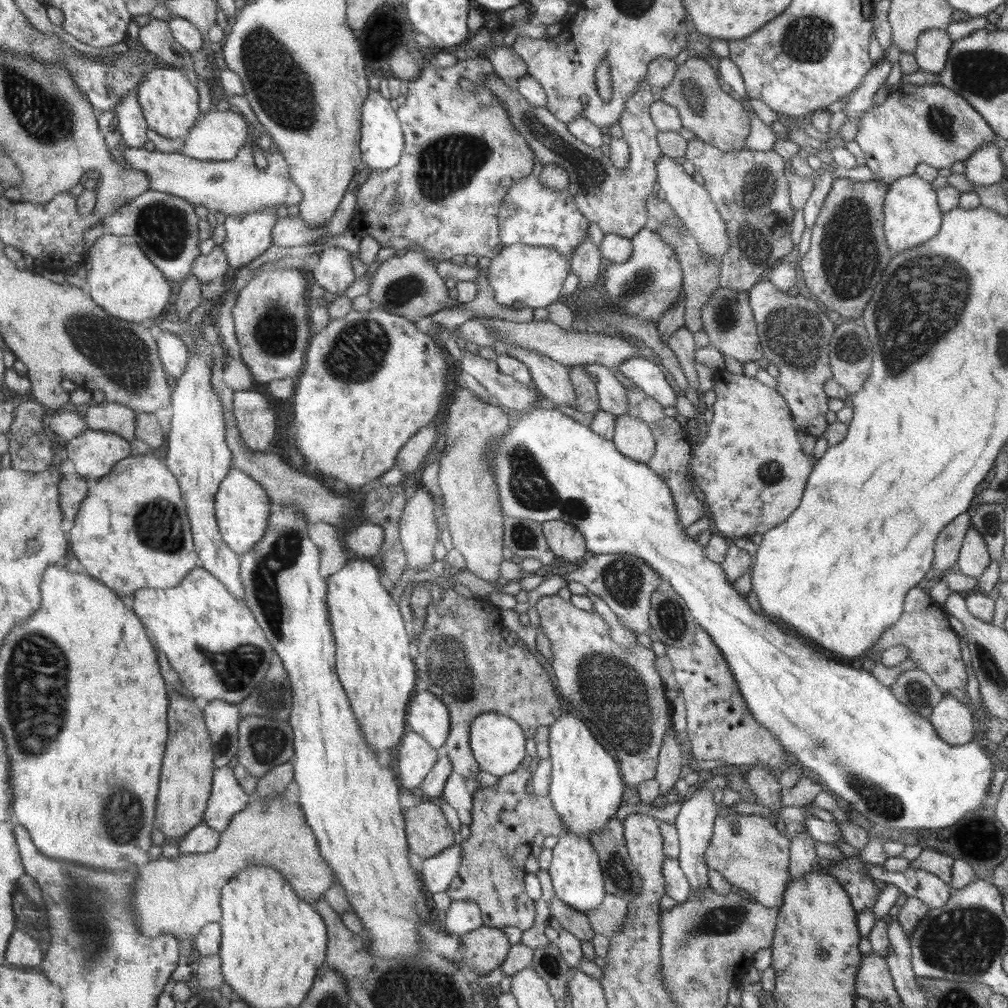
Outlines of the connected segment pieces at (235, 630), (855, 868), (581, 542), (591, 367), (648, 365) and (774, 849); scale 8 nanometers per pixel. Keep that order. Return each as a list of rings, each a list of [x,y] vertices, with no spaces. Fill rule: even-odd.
[[[193,568],[178,586],[172,588],[140,587],[134,591],[132,610],[148,630],[156,648],[166,655],[170,666],[180,676],[190,696],[208,702],[222,700],[236,705],[248,698],[255,688],[262,685],[275,650],[264,631],[252,617],[241,598],[234,598],[226,587],[204,568]]]
[[[846,857],[837,865],[828,866],[825,872],[842,885],[857,915],[863,910],[873,909],[881,890],[874,884],[860,859]]]
[[[560,520],[541,523],[546,543],[550,551],[558,558],[570,563],[581,563],[587,552],[586,542],[582,533],[572,524]]]
[[[587,364],[583,367],[595,380],[599,408],[613,415],[628,413],[627,390],[610,371],[610,367],[603,364]]]
[[[638,356],[622,361],[616,368],[663,407],[676,406],[677,394],[666,381],[660,365]]]
[[[758,814],[717,816],[703,858],[709,870],[720,872],[734,889],[768,908],[779,908],[792,879],[789,876],[790,847],[790,838],[778,829],[773,817],[771,820]]]

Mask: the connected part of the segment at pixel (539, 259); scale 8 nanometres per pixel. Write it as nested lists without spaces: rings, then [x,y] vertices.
[[[520,243],[503,246],[502,250],[490,259],[488,267],[484,268],[496,302],[511,309],[522,306],[542,308],[558,301],[570,270],[569,260],[555,251],[555,248]]]

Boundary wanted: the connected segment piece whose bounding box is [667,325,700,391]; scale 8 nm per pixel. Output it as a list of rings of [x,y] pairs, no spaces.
[[[682,325],[672,336],[670,336],[667,344],[679,360],[682,372],[687,378],[687,383],[694,390],[698,391],[700,383],[698,382],[698,373],[696,373],[696,368],[694,367],[697,362],[695,357],[697,346],[694,343],[692,334],[693,332],[690,332]]]

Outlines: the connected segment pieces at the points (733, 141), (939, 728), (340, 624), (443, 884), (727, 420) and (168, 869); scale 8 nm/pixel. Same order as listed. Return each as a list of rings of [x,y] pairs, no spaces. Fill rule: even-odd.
[[[689,58],[677,66],[674,80],[662,89],[661,98],[678,111],[682,126],[691,130],[696,138],[723,152],[743,150],[750,135],[749,114],[742,102],[736,101],[723,86],[718,73],[704,59]]]
[[[943,696],[928,719],[938,736],[948,744],[968,744],[973,740],[974,716],[956,697]]]
[[[352,558],[327,580],[327,605],[335,638],[335,671],[350,701],[363,738],[377,755],[394,748],[407,730],[405,715],[418,684],[416,665],[410,657],[408,637],[398,603],[380,583],[381,567],[373,559]]]
[[[457,843],[449,846],[445,851],[423,859],[422,870],[418,873],[423,888],[432,895],[436,892],[444,892],[457,875],[461,860],[462,847]]]
[[[726,370],[716,372],[714,380],[716,400],[712,406],[712,424],[705,427],[703,421],[700,422],[700,437],[687,466],[686,480],[690,488],[698,486],[703,492],[713,526],[716,526],[722,536],[735,541],[746,538],[747,535],[763,534],[784,523],[800,504],[816,460],[813,455],[808,457],[802,451],[800,434],[792,421],[793,414],[776,389],[760,383],[754,377]]]
[[[284,793],[274,799],[253,797],[244,810],[237,812],[231,818],[226,830],[221,832],[217,847],[212,852],[189,855],[180,853],[175,859],[161,857],[157,860],[153,859],[150,864],[144,864],[142,882],[138,876],[138,880],[134,882],[134,896],[132,896],[134,920],[136,920],[138,930],[150,938],[171,932],[178,940],[193,939],[209,922],[221,922],[222,887],[231,878],[234,878],[237,872],[255,864],[271,866],[275,870],[279,870],[299,898],[311,905],[316,901],[323,900],[324,892],[330,888],[330,885],[336,884],[335,874],[331,871],[330,865],[323,860],[318,850],[318,841],[305,821],[299,803],[285,799]]]

